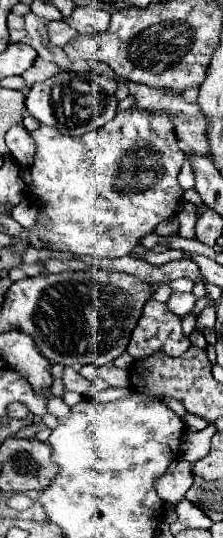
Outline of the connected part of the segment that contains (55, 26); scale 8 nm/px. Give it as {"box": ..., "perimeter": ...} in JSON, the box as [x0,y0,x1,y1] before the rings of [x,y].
{"box":[49,21,79,47],"perimeter":[[[51,21],[49,23],[49,39],[51,39],[51,43],[55,43],[59,47],[65,47],[77,35],[79,33],[73,31],[65,21]]]}

